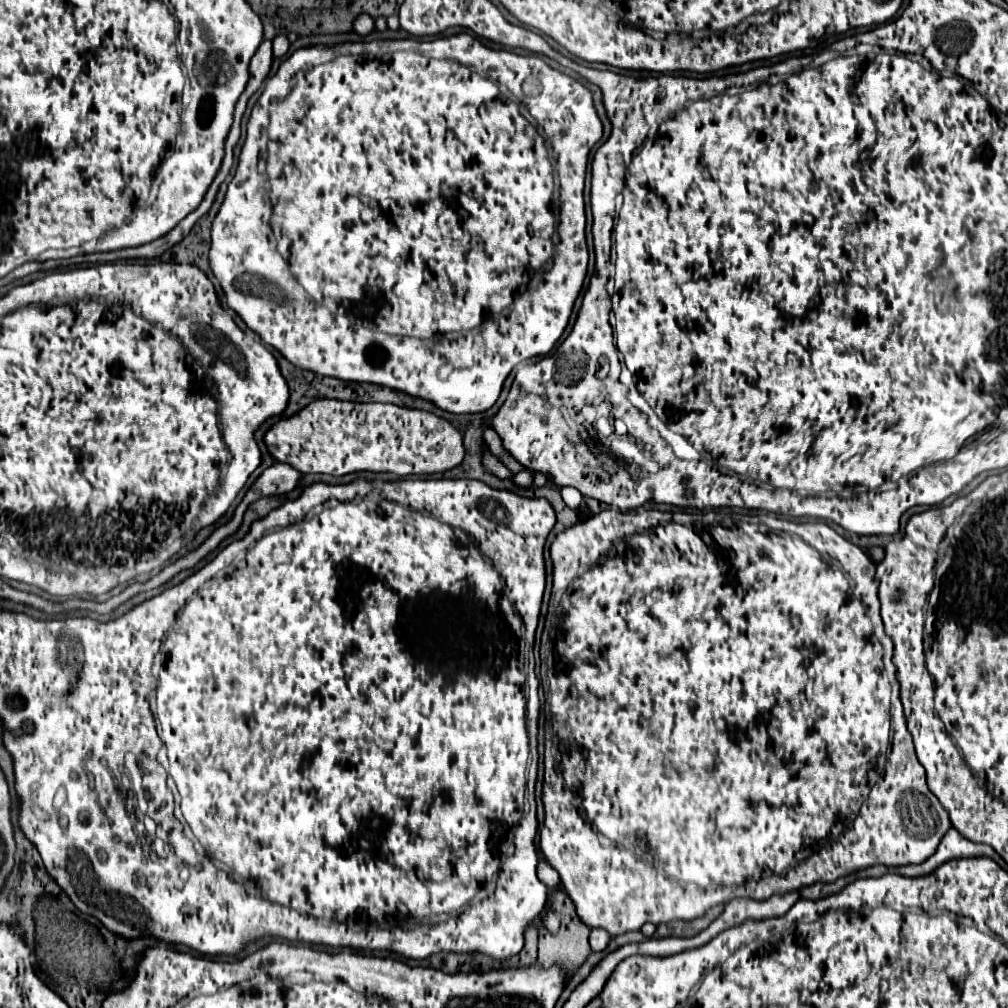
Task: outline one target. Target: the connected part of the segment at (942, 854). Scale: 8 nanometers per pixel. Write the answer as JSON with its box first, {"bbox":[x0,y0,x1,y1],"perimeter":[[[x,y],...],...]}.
{"bbox":[892,828,1004,876],"perimeter":[[[950,828],[938,850],[928,858],[924,860],[922,864],[908,864],[908,866],[892,866],[892,874],[900,874],[900,876],[924,876],[924,874],[930,874],[932,870],[936,870],[940,864],[944,864],[946,860],[954,860],[954,858],[980,858],[980,856],[986,856],[990,860],[994,860],[996,864],[1004,864],[1004,860],[986,844],[972,844],[968,842],[958,830]]]}

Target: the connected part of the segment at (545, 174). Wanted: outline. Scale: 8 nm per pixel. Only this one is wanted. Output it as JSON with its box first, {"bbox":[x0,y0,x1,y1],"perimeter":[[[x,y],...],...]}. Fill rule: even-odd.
{"bbox":[208,32,602,414],"perimeter":[[[460,32],[460,34],[456,34],[456,36],[450,36],[450,38],[438,38],[438,40],[430,40],[430,42],[418,42],[418,40],[412,40],[412,38],[406,38],[406,40],[372,40],[372,42],[346,42],[346,44],[344,44],[344,46],[346,46],[346,48],[348,48],[348,50],[346,50],[346,52],[352,52],[352,54],[344,54],[344,56],[338,56],[338,58],[332,58],[332,60],[328,60],[328,62],[324,62],[324,58],[316,58],[316,56],[310,56],[310,58],[306,58],[306,60],[304,60],[304,62],[300,62],[300,58],[296,58],[296,51],[295,51],[295,52],[293,52],[293,53],[292,53],[292,55],[290,55],[290,56],[289,56],[289,57],[288,57],[288,59],[286,59],[286,60],[285,60],[285,61],[284,61],[284,62],[283,62],[283,63],[282,63],[282,64],[281,64],[281,66],[280,66],[280,68],[278,68],[278,71],[277,71],[277,72],[276,72],[276,74],[275,74],[275,75],[274,75],[274,76],[272,76],[272,77],[270,77],[270,78],[269,78],[269,79],[268,79],[268,80],[267,80],[267,81],[266,81],[266,84],[265,84],[265,87],[264,87],[264,88],[265,88],[265,89],[264,89],[264,91],[263,91],[263,92],[262,92],[262,94],[261,94],[261,95],[260,95],[260,97],[259,97],[259,99],[258,99],[258,101],[257,101],[257,102],[256,102],[256,105],[255,105],[255,106],[254,106],[254,107],[253,107],[253,109],[252,109],[252,112],[251,112],[251,115],[250,115],[250,118],[249,118],[249,122],[248,122],[248,123],[247,123],[247,132],[246,132],[246,140],[244,140],[244,144],[242,144],[242,150],[240,150],[240,156],[238,156],[238,168],[236,168],[236,174],[234,174],[234,178],[232,178],[232,182],[230,182],[230,184],[228,184],[228,190],[226,190],[226,196],[224,196],[224,202],[222,202],[222,206],[220,206],[220,210],[218,210],[218,214],[216,214],[216,218],[214,218],[214,222],[212,222],[212,228],[210,228],[210,234],[212,234],[212,236],[210,236],[210,254],[208,254],[208,260],[210,260],[210,268],[212,268],[212,272],[214,272],[214,276],[216,276],[216,278],[218,278],[218,282],[220,282],[220,286],[222,286],[222,292],[224,292],[224,296],[226,296],[226,302],[228,302],[228,306],[230,306],[230,308],[232,308],[232,310],[234,310],[234,312],[236,312],[236,314],[238,314],[238,316],[240,316],[240,318],[242,318],[242,320],[244,320],[244,324],[246,324],[246,326],[248,326],[248,328],[250,328],[250,330],[254,330],[254,332],[256,332],[256,334],[260,334],[260,338],[262,338],[262,340],[264,340],[264,342],[266,342],[266,344],[270,344],[270,346],[272,346],[272,348],[276,348],[276,350],[278,350],[278,352],[280,352],[280,354],[282,354],[282,356],[284,356],[284,358],[286,358],[286,360],[290,360],[290,362],[292,362],[292,364],[296,364],[296,366],[300,366],[300,368],[304,368],[304,370],[310,370],[310,372],[316,372],[316,374],[322,374],[322,376],[332,376],[332,378],[340,378],[340,380],[354,380],[354,382],[370,382],[370,384],[380,384],[380,386],[388,386],[388,388],[394,388],[394,390],[402,390],[402,392],[406,392],[406,394],[412,394],[412,396],[420,396],[420,398],[426,398],[426,400],[432,400],[432,402],[434,402],[434,404],[436,404],[436,406],[440,406],[440,408],[442,408],[442,410],[446,410],[446,412],[454,412],[454,414],[474,414],[474,412],[486,412],[486,410],[488,410],[488,408],[492,408],[492,406],[494,406],[494,404],[496,404],[496,400],[498,400],[498,396],[500,396],[500,392],[502,392],[502,386],[504,386],[504,380],[506,380],[506,378],[508,378],[508,374],[510,374],[510,372],[512,372],[512,368],[514,368],[514,366],[516,366],[516,364],[520,364],[520,362],[522,362],[522,360],[526,360],[526,358],[532,358],[532,356],[544,356],[544,354],[548,354],[548,352],[550,352],[550,350],[552,350],[552,348],[554,348],[554,344],[556,344],[556,342],[558,342],[558,338],[560,338],[560,336],[562,336],[562,332],[564,332],[564,328],[566,328],[566,326],[568,326],[568,320],[570,320],[570,316],[572,316],[572,308],[574,308],[574,302],[576,302],[576,298],[578,298],[578,294],[580,294],[580,292],[582,292],[582,284],[584,284],[584,278],[586,278],[586,266],[588,266],[588,260],[589,260],[589,252],[588,252],[588,246],[586,246],[586,231],[585,231],[585,229],[586,229],[586,213],[585,213],[585,203],[584,203],[584,196],[582,196],[582,192],[584,192],[584,187],[585,187],[585,175],[586,175],[586,170],[587,170],[587,166],[588,166],[588,158],[589,158],[589,154],[590,154],[590,150],[591,150],[591,149],[592,149],[592,147],[593,147],[593,146],[594,146],[594,144],[596,144],[596,142],[598,142],[598,140],[600,140],[600,138],[602,138],[602,122],[600,122],[600,118],[598,118],[598,114],[596,114],[596,108],[594,108],[594,102],[592,102],[592,94],[590,94],[590,90],[588,90],[588,88],[586,88],[586,86],[584,86],[584,84],[580,84],[580,82],[578,82],[578,80],[576,80],[576,78],[572,78],[572,76],[566,76],[566,74],[562,74],[562,72],[560,72],[560,70],[556,70],[556,68],[550,68],[550,66],[548,66],[548,64],[546,64],[546,62],[544,62],[544,60],[542,60],[542,58],[538,58],[538,56],[522,56],[522,54],[514,54],[514,52],[510,52],[510,50],[498,50],[498,48],[490,48],[490,46],[486,46],[486,44],[484,44],[484,42],[482,42],[482,40],[478,40],[478,38],[476,38],[476,36],[472,36],[472,34],[468,34],[468,32]],[[532,76],[534,76],[534,78],[536,78],[536,82],[540,82],[540,86],[542,86],[542,90],[540,90],[540,94],[538,94],[538,96],[530,96],[530,98],[528,98],[528,96],[524,96],[524,94],[522,94],[522,82],[524,82],[524,80],[526,80],[526,78],[532,78]],[[500,86],[506,86],[506,88],[508,88],[508,92],[510,92],[510,94],[514,94],[514,96],[516,96],[516,98],[518,98],[518,100],[520,100],[520,102],[522,102],[522,104],[526,104],[526,108],[528,108],[528,112],[530,112],[530,114],[532,114],[532,116],[534,116],[534,118],[536,118],[536,122],[538,122],[538,126],[534,126],[534,124],[532,124],[532,122],[530,122],[530,120],[528,120],[528,118],[526,118],[526,116],[524,116],[524,114],[522,114],[522,106],[520,106],[520,102],[518,102],[518,100],[514,100],[514,96],[510,96],[510,94],[502,94],[502,90],[500,90]],[[546,138],[550,138],[550,140],[552,140],[552,148],[554,148],[554,152],[556,152],[556,168],[558,168],[558,174],[560,174],[560,210],[558,210],[558,204],[554,204],[554,202],[552,202],[552,194],[554,194],[554,166],[552,166],[552,162],[550,162],[550,154],[548,154],[548,146],[546,146]],[[264,146],[266,146],[266,154],[268,154],[268,158],[266,158],[266,178],[268,178],[268,180],[266,180],[266,178],[264,178],[264,174],[262,174],[262,172],[264,172]],[[264,180],[266,180],[266,186],[268,186],[268,200],[266,200],[266,196],[260,196],[260,194],[258,194],[258,190],[260,190],[260,188],[262,188],[262,192],[266,192],[266,188],[264,188]],[[538,270],[542,270],[542,274],[540,274],[540,284],[538,284],[538,286],[536,286],[536,290],[532,290],[532,288],[528,288],[528,280],[530,280],[530,274],[532,274],[532,272],[538,272]],[[440,366],[448,366],[448,368],[452,368],[452,370],[450,370],[450,372],[448,372],[448,376],[446,376],[446,378],[442,378],[442,376],[440,376],[440,372],[438,372],[438,370],[440,370]]]}

